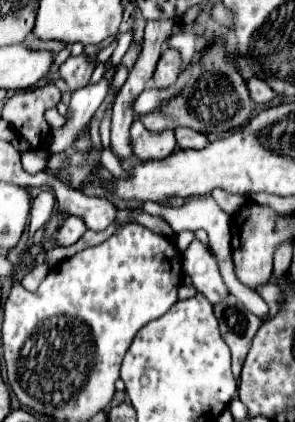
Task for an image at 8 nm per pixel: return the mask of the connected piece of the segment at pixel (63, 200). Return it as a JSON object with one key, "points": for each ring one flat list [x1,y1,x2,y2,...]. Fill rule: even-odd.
{"points":[[52,176,52,186,56,192,58,208,52,214,52,218,46,222,46,234,42,239,42,245,56,232,62,216,80,216,84,220,84,224,94,232,106,230,114,222,116,206,108,198,90,198,90,196,82,194,80,190,72,190,72,188,64,186,54,176]]}

